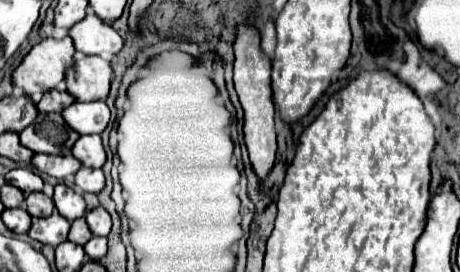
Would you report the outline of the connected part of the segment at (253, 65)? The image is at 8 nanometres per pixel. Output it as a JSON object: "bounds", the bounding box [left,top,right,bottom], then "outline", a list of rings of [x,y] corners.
{"bounds":[234,26,276,178],"outline":[[[240,26],[236,36],[236,62],[234,62],[234,86],[244,108],[244,142],[250,154],[254,172],[264,178],[276,158],[276,132],[274,132],[274,100],[270,88],[270,58],[260,50],[260,34],[252,26]]]}

